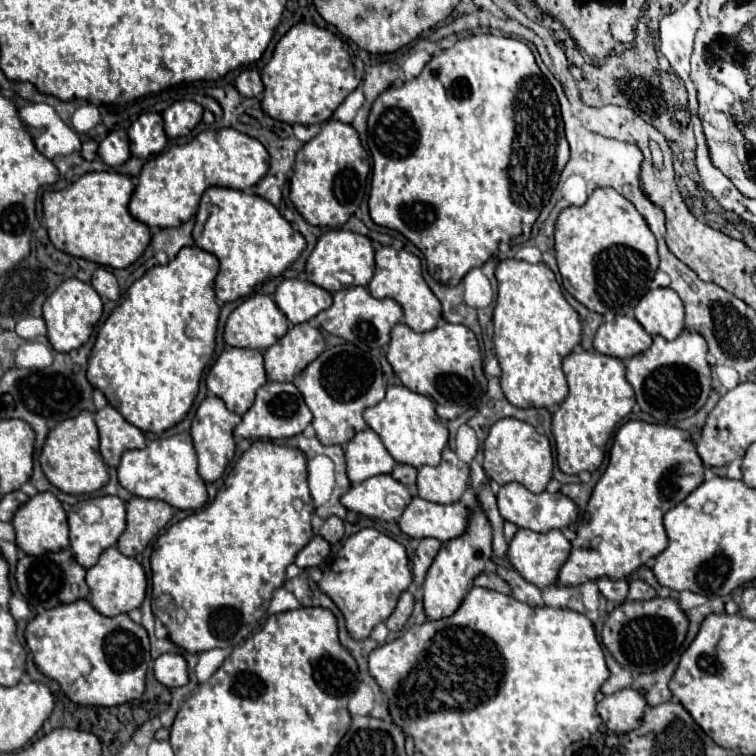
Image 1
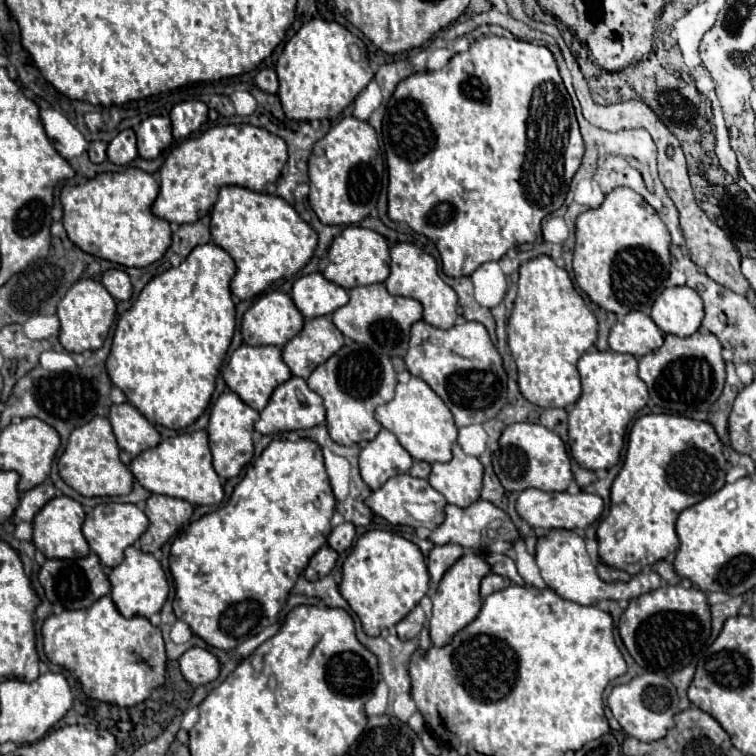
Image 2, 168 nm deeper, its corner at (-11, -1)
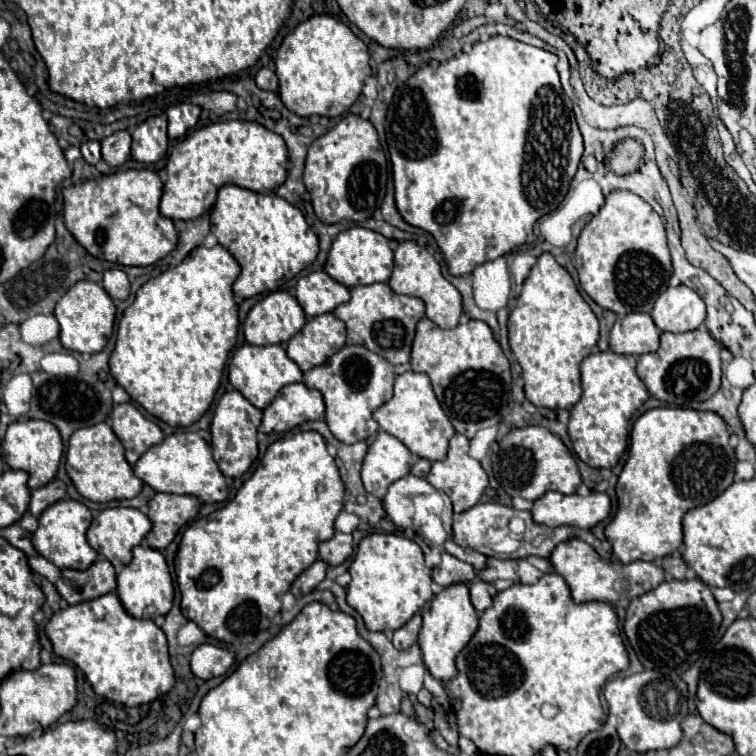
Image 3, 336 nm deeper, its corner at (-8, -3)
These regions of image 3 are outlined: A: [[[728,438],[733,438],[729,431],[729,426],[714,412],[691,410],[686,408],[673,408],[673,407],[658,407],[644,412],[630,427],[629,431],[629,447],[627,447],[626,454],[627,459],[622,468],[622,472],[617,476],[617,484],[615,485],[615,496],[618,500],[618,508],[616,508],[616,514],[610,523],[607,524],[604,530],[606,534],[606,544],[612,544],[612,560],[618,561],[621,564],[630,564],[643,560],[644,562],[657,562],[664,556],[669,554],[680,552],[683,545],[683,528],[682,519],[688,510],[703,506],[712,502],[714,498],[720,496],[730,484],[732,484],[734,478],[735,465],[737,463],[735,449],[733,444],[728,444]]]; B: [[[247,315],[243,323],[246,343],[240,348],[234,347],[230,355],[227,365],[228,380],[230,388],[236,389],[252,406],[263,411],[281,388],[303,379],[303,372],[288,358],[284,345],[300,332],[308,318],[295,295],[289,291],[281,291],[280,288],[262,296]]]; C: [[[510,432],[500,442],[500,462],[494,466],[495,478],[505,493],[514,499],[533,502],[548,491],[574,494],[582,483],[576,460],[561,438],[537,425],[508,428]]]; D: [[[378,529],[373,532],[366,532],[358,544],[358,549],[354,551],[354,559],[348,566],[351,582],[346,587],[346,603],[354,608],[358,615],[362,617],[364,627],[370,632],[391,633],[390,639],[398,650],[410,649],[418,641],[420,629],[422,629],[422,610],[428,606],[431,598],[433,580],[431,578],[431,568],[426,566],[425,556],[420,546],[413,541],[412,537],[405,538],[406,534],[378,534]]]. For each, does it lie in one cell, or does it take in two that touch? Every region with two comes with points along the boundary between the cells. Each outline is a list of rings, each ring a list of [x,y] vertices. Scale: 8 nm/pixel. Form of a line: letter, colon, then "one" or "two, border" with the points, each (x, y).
A: one
B: two, border (246, 343), (254, 345), (278, 343), (283, 346)
C: one
D: two, border (421, 612), (414, 613), (402, 625), (390, 632)

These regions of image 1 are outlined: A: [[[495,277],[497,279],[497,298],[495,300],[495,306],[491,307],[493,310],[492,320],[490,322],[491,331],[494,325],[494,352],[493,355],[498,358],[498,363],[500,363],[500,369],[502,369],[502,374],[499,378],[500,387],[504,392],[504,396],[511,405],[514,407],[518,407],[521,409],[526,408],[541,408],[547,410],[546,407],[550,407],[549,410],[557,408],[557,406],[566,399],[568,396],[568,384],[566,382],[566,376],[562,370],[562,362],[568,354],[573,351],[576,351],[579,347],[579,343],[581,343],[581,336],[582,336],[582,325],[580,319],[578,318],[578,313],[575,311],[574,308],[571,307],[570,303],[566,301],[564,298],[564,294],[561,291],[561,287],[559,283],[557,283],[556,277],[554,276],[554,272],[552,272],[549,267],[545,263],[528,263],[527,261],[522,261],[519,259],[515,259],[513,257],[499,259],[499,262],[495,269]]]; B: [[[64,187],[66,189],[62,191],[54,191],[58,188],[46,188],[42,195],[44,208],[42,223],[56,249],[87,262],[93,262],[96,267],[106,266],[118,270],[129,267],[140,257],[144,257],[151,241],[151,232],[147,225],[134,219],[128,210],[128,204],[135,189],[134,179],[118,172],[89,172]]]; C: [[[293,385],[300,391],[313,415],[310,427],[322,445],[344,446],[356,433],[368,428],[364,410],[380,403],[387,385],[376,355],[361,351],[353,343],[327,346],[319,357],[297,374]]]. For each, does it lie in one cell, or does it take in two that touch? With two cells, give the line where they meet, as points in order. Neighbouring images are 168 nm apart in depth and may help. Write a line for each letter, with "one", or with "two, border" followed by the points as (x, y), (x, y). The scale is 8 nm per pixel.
A: one
B: one
C: one

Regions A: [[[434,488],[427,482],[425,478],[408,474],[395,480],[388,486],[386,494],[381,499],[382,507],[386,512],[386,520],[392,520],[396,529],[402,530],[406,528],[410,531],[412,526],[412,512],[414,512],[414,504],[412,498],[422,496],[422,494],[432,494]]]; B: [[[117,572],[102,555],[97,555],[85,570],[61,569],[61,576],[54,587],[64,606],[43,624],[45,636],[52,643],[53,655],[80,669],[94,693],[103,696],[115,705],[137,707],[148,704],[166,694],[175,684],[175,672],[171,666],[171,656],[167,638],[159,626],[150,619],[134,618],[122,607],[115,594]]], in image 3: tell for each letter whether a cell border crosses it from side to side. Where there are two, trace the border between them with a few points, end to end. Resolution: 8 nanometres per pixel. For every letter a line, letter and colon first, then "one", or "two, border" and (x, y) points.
A: one
B: two, border (114, 591), (108, 591), (87, 601), (66, 605)

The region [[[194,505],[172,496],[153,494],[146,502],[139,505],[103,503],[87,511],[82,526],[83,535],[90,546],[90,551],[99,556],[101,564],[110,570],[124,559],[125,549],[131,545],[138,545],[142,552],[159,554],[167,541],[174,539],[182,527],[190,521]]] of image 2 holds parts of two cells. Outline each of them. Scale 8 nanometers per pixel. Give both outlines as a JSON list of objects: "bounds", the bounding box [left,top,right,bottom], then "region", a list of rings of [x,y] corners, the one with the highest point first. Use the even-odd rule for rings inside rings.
[{"bounds":[137,494,194,554],"region":[[[153,494],[142,504],[149,520],[147,531],[137,543],[142,552],[159,554],[167,541],[174,539],[182,527],[190,521],[194,505],[172,496]]]},{"bounds":[82,503,149,570],"region":[[[103,503],[87,511],[82,531],[89,543],[90,551],[99,556],[99,560],[106,570],[110,570],[119,565],[124,559],[125,549],[128,546],[136,545],[148,527],[149,520],[141,504]]]}]

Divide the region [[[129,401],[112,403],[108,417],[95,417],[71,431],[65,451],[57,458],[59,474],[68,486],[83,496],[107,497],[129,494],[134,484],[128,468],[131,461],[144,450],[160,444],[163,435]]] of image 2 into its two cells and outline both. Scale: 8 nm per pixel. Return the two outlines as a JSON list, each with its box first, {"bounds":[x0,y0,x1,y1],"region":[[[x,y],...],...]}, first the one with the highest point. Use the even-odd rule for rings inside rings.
[{"bounds":[108,401,164,466],"region":[[[129,401],[112,403],[108,420],[119,445],[120,460],[127,466],[144,450],[159,445],[164,437],[159,436],[159,428]]]},{"bounds":[57,417,133,497],"region":[[[95,417],[71,431],[65,451],[57,458],[59,474],[68,486],[83,496],[107,497],[129,494],[133,473],[120,460],[120,449],[108,417]]]}]

